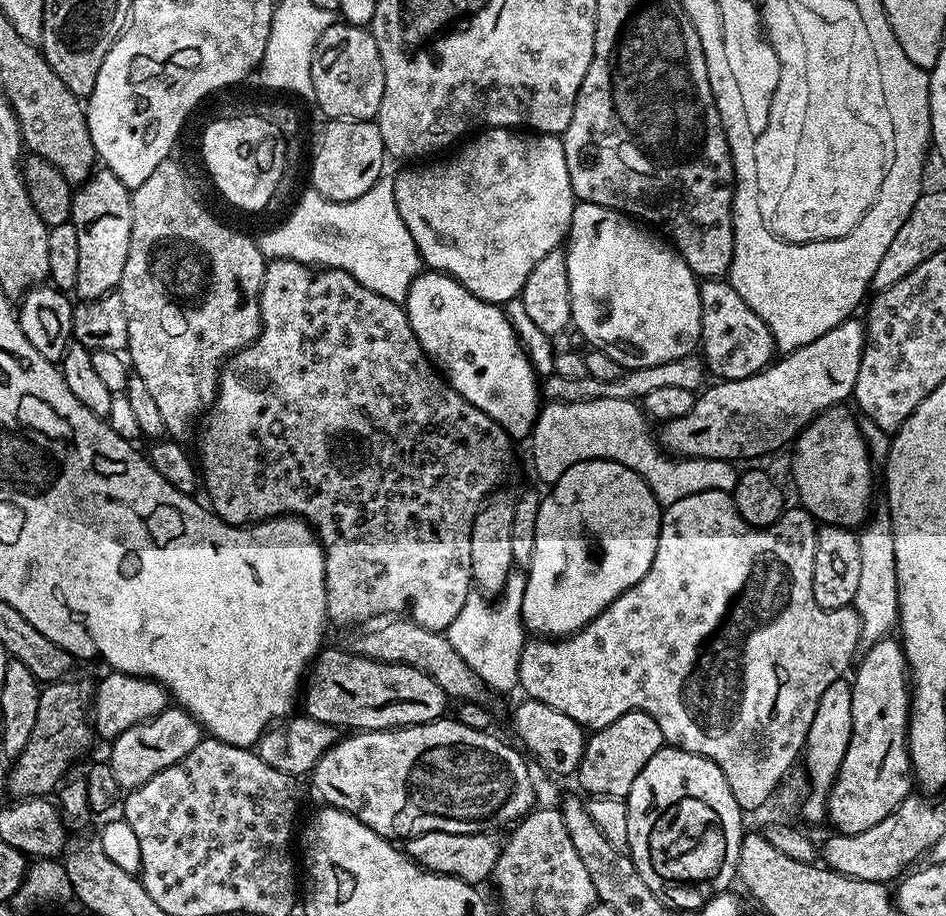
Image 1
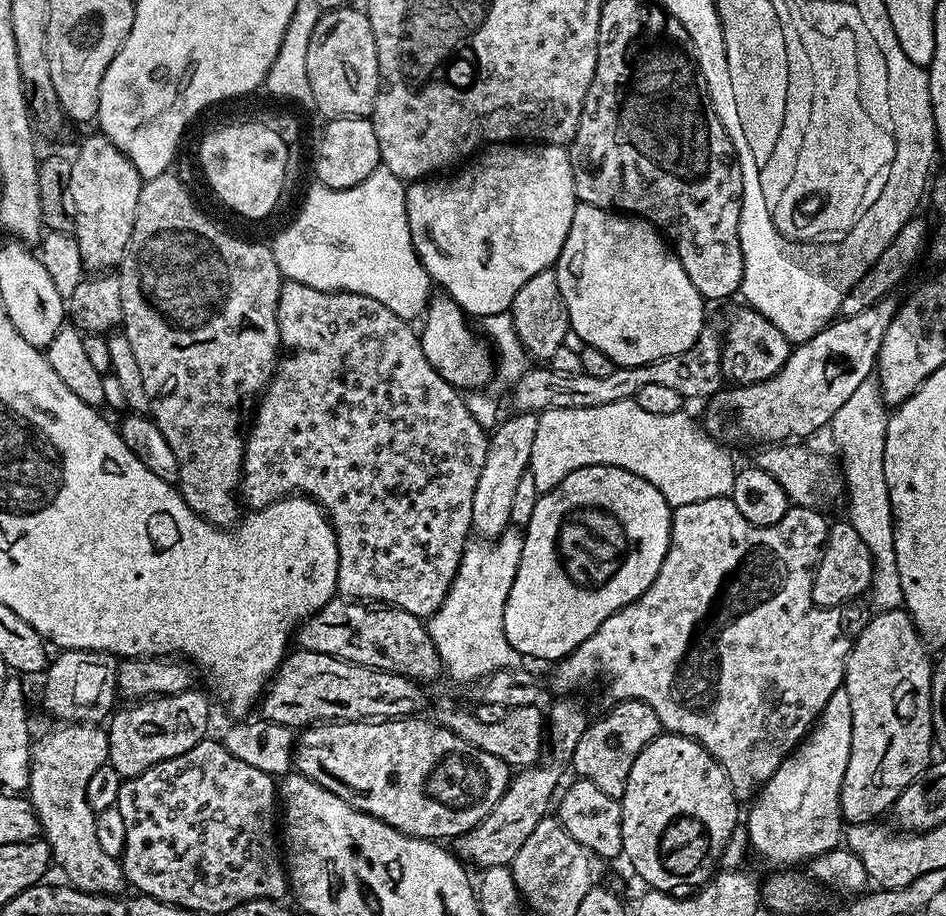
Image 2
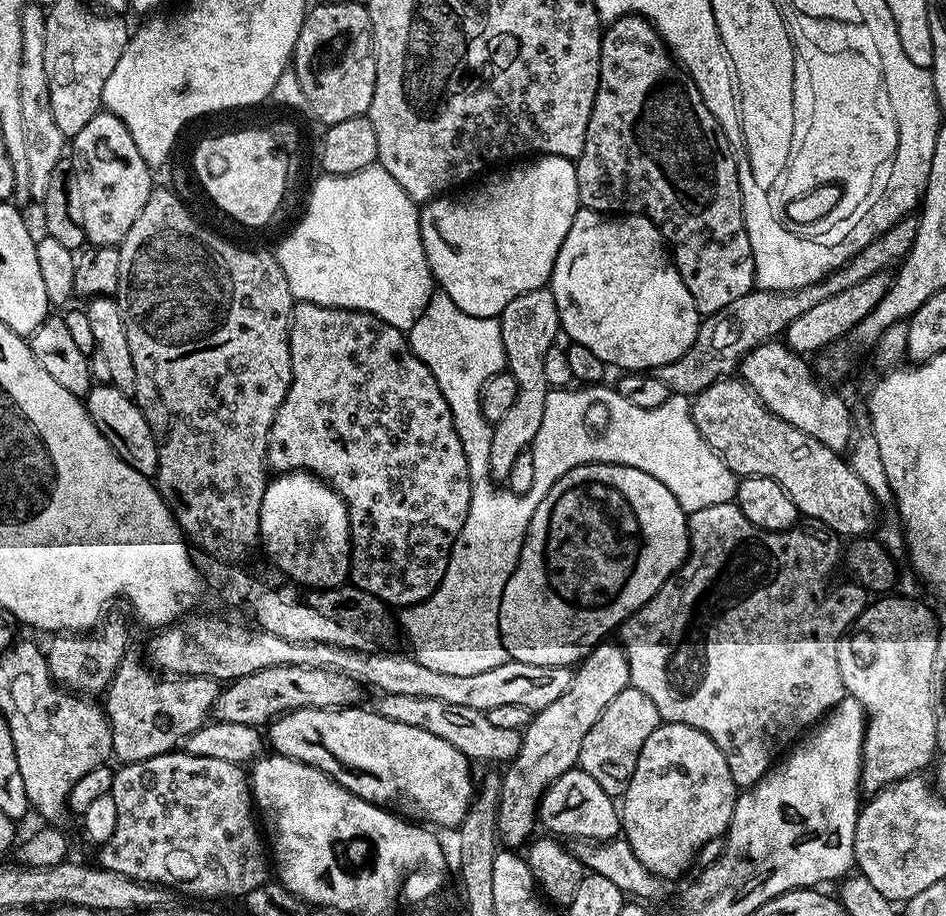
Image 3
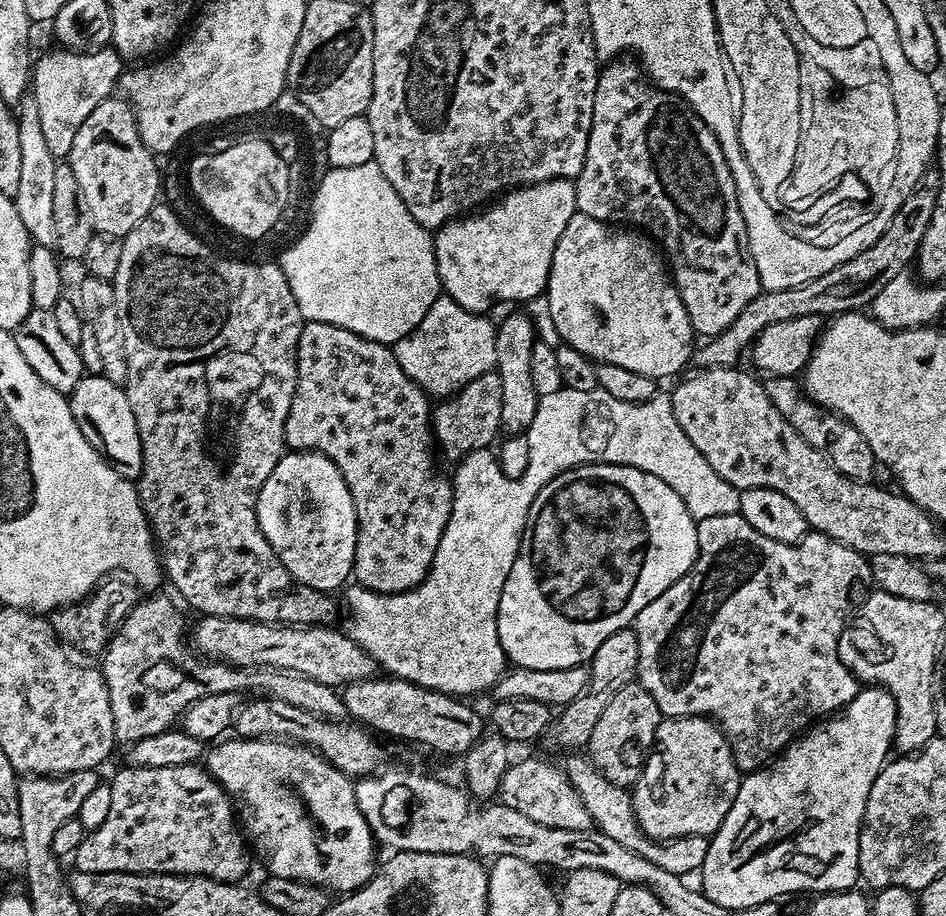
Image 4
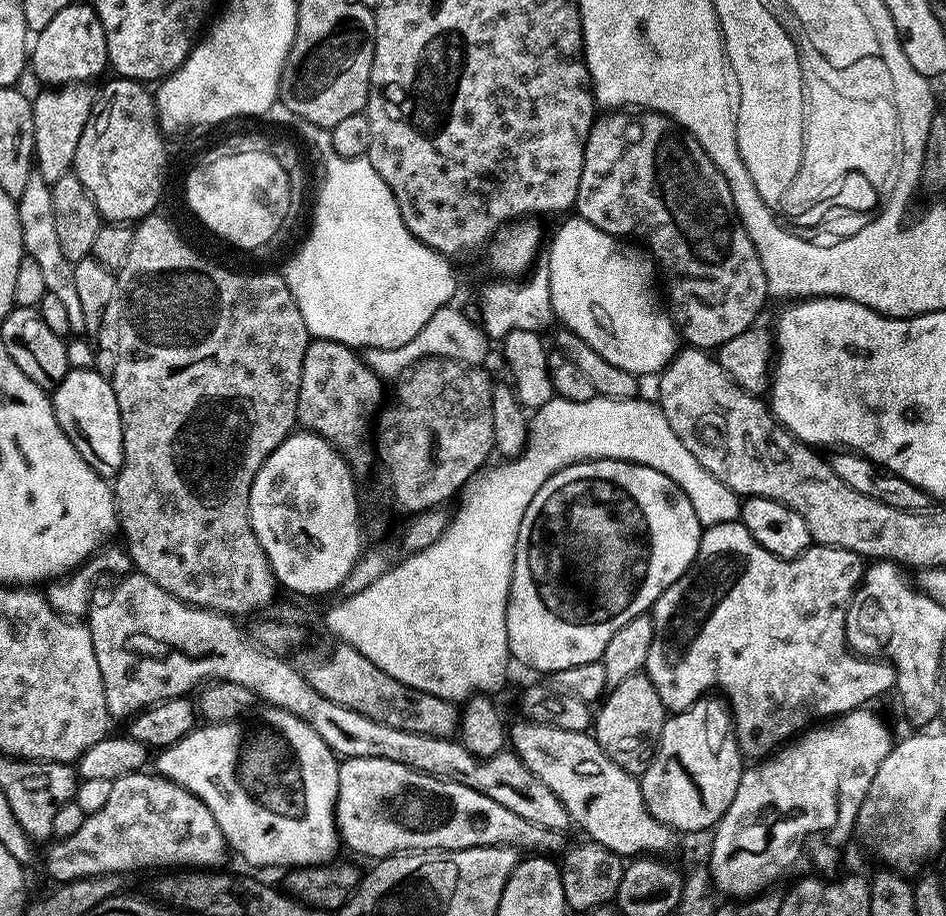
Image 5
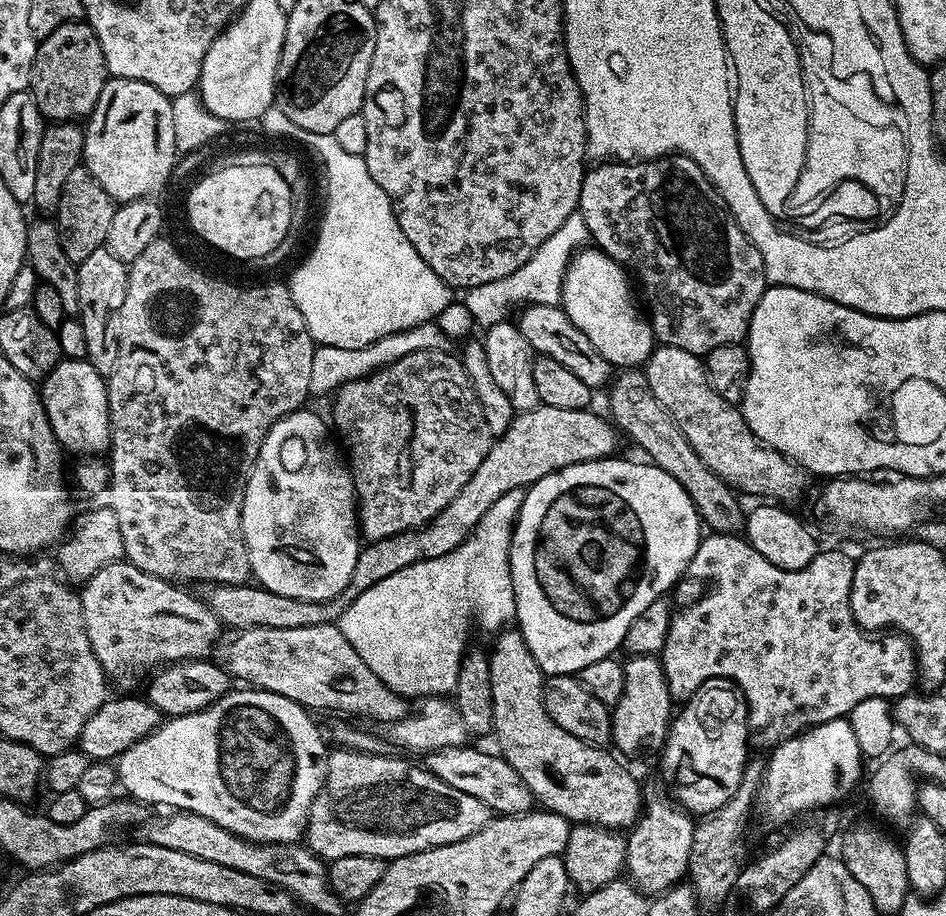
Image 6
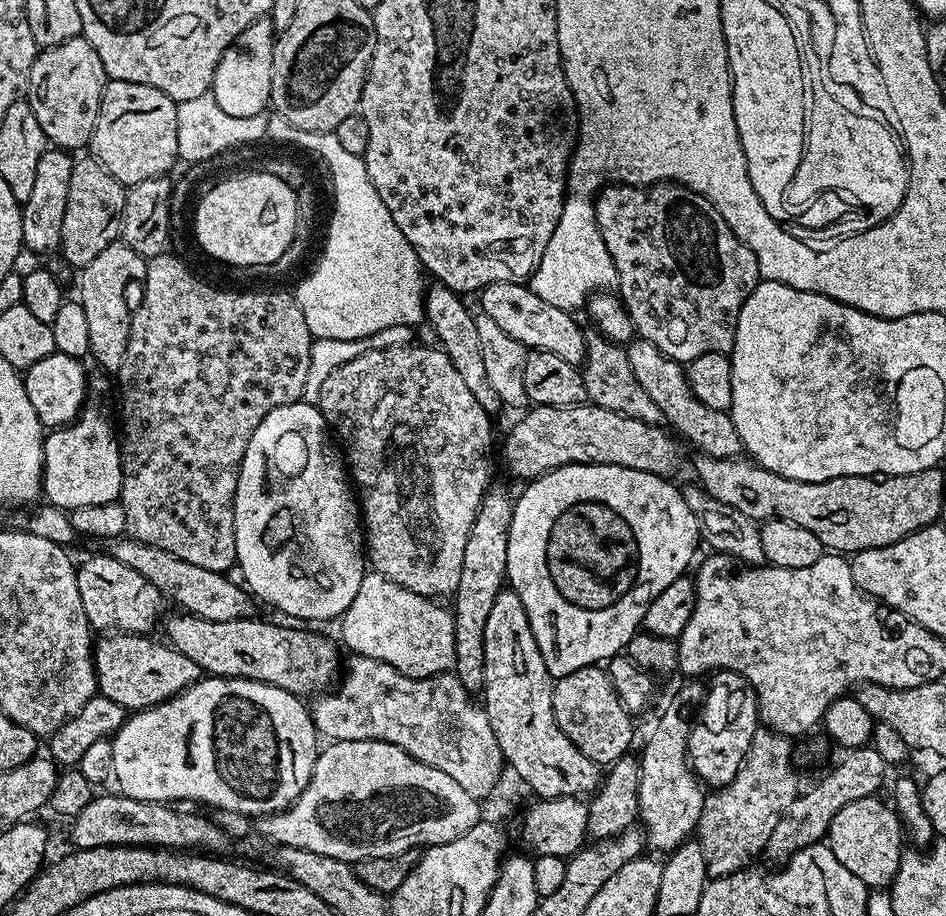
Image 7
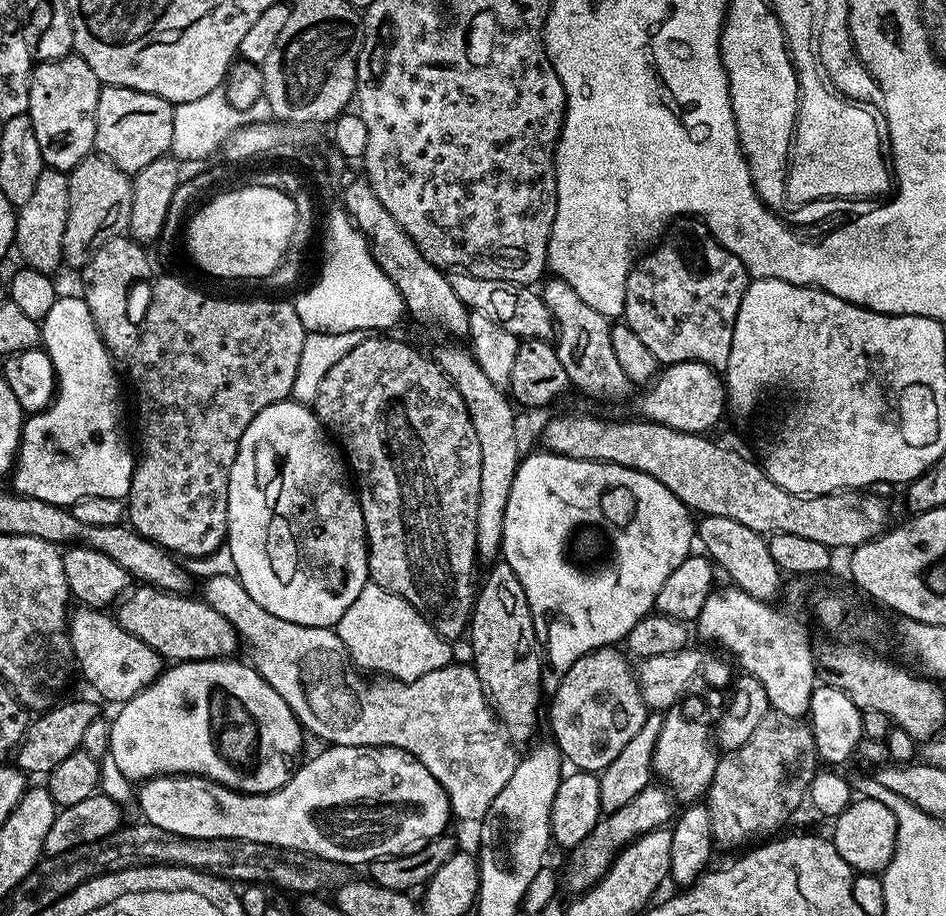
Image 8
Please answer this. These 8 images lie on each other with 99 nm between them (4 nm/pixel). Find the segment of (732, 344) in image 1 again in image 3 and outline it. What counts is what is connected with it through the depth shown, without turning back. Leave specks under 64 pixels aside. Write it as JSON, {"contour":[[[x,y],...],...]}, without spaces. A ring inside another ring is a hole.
{"contour":[[[779,339],[768,340],[742,358],[738,376],[775,416],[790,422],[790,426],[802,430],[802,434],[818,438],[822,446],[830,446],[830,450],[841,454],[847,453],[854,439],[852,412],[842,397],[827,392],[816,381],[817,373],[814,368],[812,373],[811,366],[804,360],[807,359],[801,353],[790,351]]]}

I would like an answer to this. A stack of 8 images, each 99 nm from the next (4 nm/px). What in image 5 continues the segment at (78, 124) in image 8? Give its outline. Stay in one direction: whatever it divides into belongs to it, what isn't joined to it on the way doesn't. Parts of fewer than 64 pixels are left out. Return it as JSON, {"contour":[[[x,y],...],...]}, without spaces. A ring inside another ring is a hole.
{"contour":[[[78,2],[74,6],[66,6],[66,10],[58,10],[58,14],[50,18],[50,23],[35,33],[30,44],[30,72],[44,86],[88,84],[108,67],[106,30],[102,30],[102,22],[88,2]]]}

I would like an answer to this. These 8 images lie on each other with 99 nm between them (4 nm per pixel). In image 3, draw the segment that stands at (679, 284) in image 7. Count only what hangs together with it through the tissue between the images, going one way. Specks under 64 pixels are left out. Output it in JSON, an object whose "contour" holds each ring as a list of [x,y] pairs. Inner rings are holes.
{"contour":[[[641,15],[618,17],[603,29],[600,41],[602,42],[600,81],[594,98],[594,106],[590,110],[590,126],[586,126],[586,146],[582,146],[582,154],[574,162],[578,174],[580,203],[583,207],[595,212],[628,213],[650,218],[650,222],[654,222],[656,229],[664,235],[664,243],[670,249],[672,261],[676,264],[678,274],[682,274],[682,282],[686,282],[686,290],[690,290],[690,298],[694,298],[694,306],[699,310],[701,317],[713,316],[715,312],[720,312],[726,306],[730,306],[730,302],[753,291],[756,282],[754,254],[750,250],[750,238],[746,234],[744,225],[742,190],[737,174],[734,149],[726,140],[726,134],[722,130],[722,126],[718,126],[714,114],[710,114],[710,110],[706,110],[706,102],[702,102],[702,94],[698,90],[698,86],[678,63],[676,57],[664,43],[663,37],[653,28],[650,21],[645,20]]]}

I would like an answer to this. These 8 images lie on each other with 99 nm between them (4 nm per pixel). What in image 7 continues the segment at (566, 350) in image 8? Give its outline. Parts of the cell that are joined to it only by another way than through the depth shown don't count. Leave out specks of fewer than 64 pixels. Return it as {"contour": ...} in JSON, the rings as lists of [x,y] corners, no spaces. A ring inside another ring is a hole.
{"contour":[[[599,334],[589,335],[587,342],[588,354],[584,358],[582,371],[588,400],[602,406],[602,410],[614,410],[614,414],[622,414],[626,418],[638,418],[647,424],[663,425],[665,419],[662,410],[658,410],[658,405],[650,399],[650,394],[646,394],[646,390],[642,390],[638,383],[638,378],[634,378],[627,347],[615,344],[613,340]]]}

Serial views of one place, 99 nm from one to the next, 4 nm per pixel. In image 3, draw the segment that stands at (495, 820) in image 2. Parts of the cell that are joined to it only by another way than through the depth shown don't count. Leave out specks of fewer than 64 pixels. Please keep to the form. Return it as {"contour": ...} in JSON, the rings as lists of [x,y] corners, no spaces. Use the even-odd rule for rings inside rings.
{"contour":[[[601,642],[573,671],[567,690],[553,704],[546,706],[546,710],[535,713],[522,729],[518,754],[505,767],[508,769],[503,769],[500,778],[496,831],[499,843],[505,849],[519,849],[518,846],[523,847],[531,839],[538,820],[539,799],[549,785],[579,765],[582,741],[590,726],[598,722],[602,710],[606,710],[606,706],[631,683],[630,664],[626,662],[623,647],[616,642]]]}

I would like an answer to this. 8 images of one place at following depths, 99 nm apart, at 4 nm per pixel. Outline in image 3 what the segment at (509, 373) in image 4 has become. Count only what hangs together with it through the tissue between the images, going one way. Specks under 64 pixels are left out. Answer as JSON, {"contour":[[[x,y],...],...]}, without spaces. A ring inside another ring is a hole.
{"contour":[[[547,287],[518,294],[510,306],[501,310],[498,319],[502,326],[502,346],[506,350],[506,371],[514,374],[514,382],[518,384],[518,394],[510,410],[492,425],[490,438],[488,471],[493,481],[504,482],[518,454],[529,451],[538,430],[542,430],[542,414],[546,414],[546,398],[550,391],[546,374],[542,374],[542,361],[546,358],[546,350],[557,343],[556,335],[559,337],[562,329],[554,294]]]}

